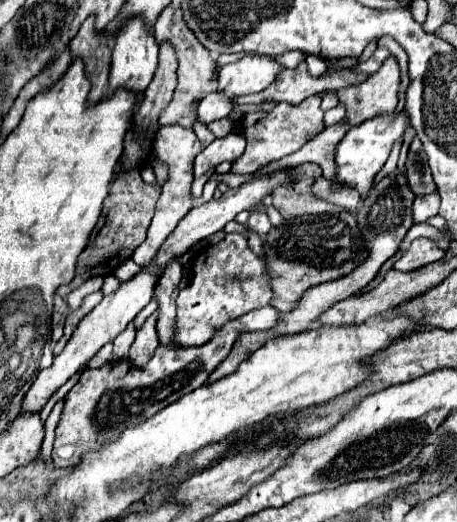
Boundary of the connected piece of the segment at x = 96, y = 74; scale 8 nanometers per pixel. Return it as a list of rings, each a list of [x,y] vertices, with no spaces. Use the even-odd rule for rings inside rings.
[[[88,17],[78,35],[70,41],[70,55],[74,59],[84,61],[86,77],[92,83],[90,95],[86,99],[86,105],[98,103],[108,87],[108,73],[110,73],[110,55],[112,55],[112,37],[106,33],[94,31],[94,17]]]

